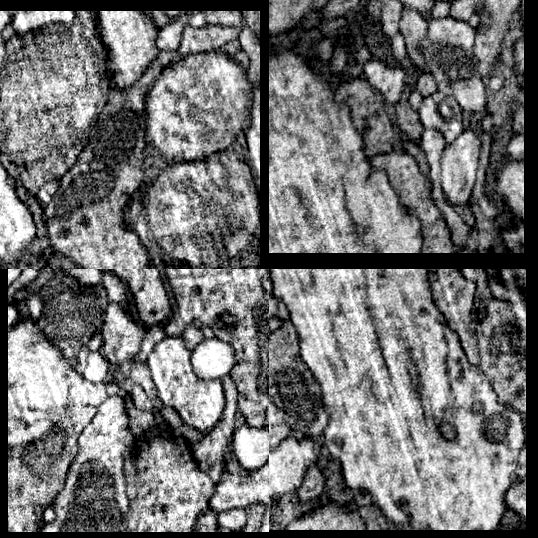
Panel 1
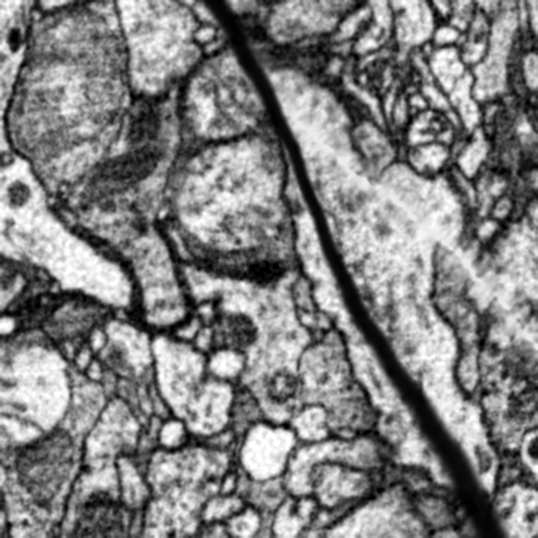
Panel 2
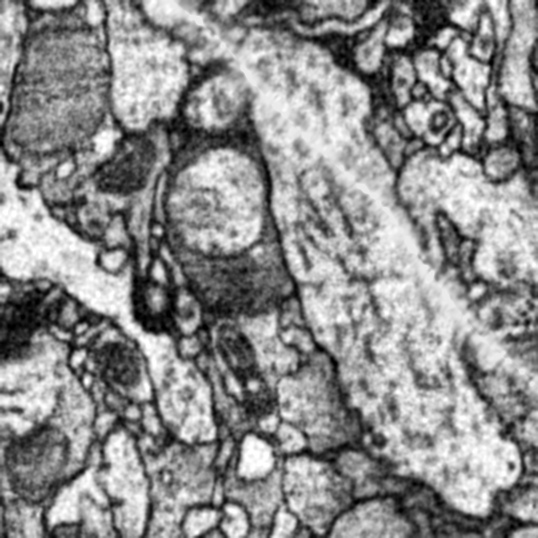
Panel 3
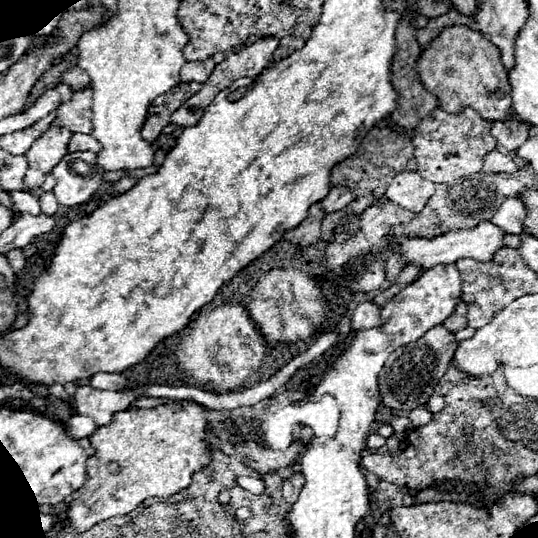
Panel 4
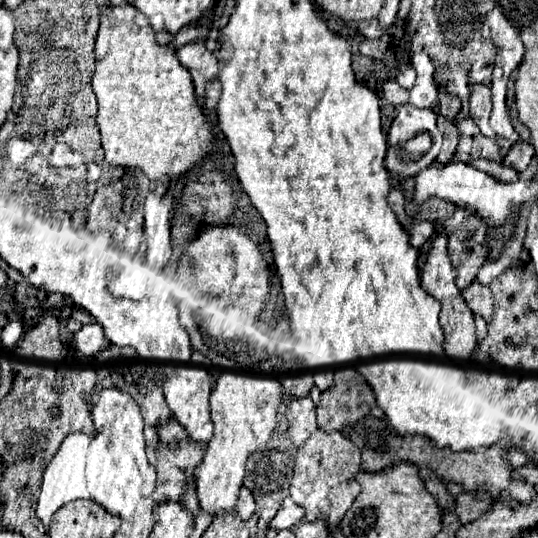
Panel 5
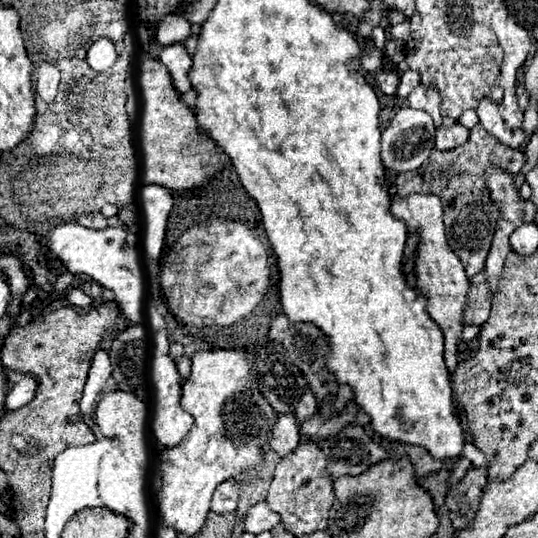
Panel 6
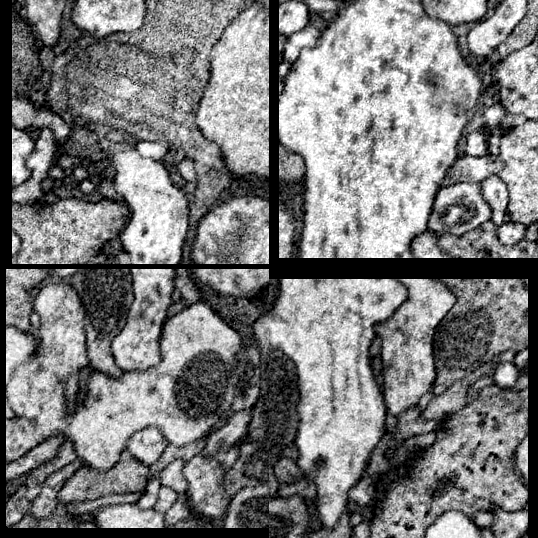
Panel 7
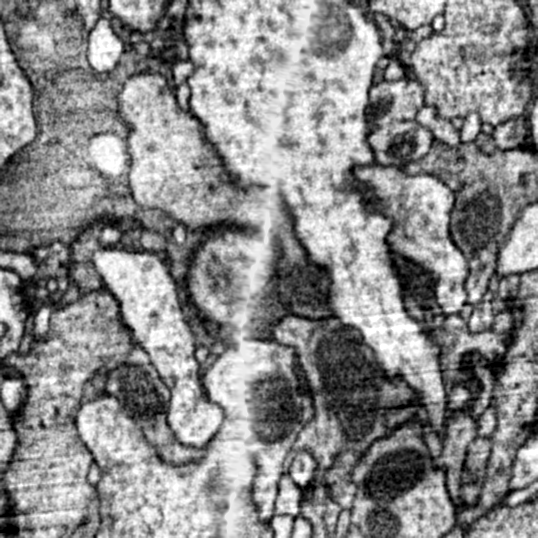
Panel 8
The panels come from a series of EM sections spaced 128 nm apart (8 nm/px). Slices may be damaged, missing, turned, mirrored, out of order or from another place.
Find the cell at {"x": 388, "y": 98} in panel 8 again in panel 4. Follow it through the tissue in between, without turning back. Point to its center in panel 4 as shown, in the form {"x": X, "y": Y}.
{"x": 23, "y": 201}

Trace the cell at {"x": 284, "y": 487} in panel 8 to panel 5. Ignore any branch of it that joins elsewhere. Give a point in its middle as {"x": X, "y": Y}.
{"x": 290, "y": 515}

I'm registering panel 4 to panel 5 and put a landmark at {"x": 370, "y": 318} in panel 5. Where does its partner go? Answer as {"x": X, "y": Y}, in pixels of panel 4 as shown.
{"x": 260, "y": 155}

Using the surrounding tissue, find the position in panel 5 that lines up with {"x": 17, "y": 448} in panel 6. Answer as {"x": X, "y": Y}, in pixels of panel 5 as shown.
{"x": 14, "y": 440}

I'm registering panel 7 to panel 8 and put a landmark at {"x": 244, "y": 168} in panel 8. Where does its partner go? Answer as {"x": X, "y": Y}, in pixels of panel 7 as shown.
{"x": 306, "y": 150}

